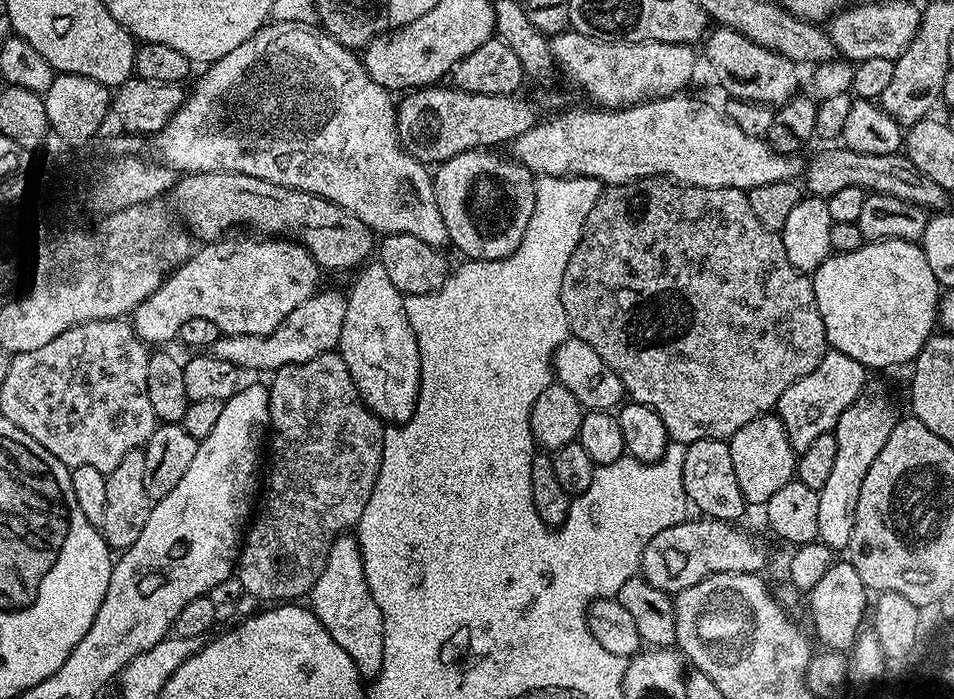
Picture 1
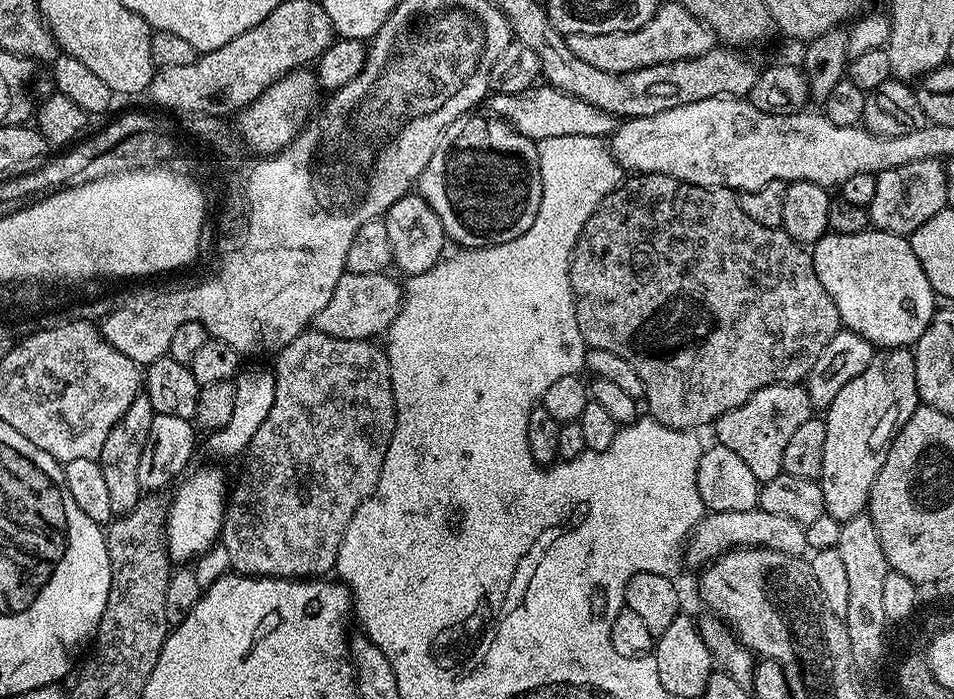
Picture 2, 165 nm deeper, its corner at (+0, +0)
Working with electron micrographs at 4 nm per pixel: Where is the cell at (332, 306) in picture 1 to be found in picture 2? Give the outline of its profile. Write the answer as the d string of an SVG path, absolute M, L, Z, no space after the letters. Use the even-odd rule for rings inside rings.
M345 271L344 276L338 278L338 286L334 286L334 294L330 294L330 302L326 302L322 310L318 310L314 321L315 331L330 334L330 338L347 340L372 340L383 337L399 314L400 305L404 303L401 281L391 280L390 277L388 272L354 274Z

